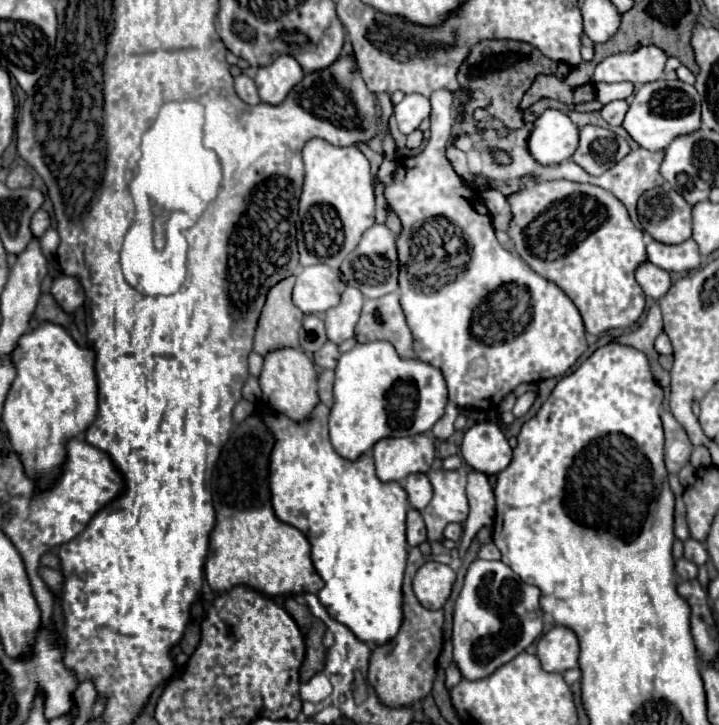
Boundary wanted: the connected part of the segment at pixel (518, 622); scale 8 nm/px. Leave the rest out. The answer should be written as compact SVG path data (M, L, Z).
M477 558L465 576L463 590L453 612L453 662L467 680L491 676L495 668L511 662L543 630L539 588L525 584L503 562Z

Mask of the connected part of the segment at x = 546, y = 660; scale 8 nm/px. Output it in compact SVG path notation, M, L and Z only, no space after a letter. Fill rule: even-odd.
M567 626L551 628L537 644L537 658L547 672L565 672L575 668L579 658L579 642L575 632Z

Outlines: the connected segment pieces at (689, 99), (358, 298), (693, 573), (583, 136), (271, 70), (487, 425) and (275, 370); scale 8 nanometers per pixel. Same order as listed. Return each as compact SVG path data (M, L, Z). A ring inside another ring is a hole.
M655 80L643 84L631 98L627 116L621 124L629 136L651 152L663 150L679 134L691 134L701 126L701 100L693 86L679 80Z
M347 286L341 296L339 306L329 308L325 312L325 330L327 330L327 338L331 342L341 344L343 340L353 338L353 330L359 320L363 302L365 302L365 296L357 288Z
M679 558L679 560L675 562L675 570L677 570L677 574L681 576L681 580L693 580L693 578L697 578L697 566L691 564L691 562L685 560L685 558Z
M587 124L579 128L579 148L571 156L571 160L591 176L601 176L627 154L629 144L625 138L613 134L607 128Z
M279 56L273 64L259 68L255 76L255 84L259 88L259 96L267 104L279 104L287 92L299 84L303 78L303 70L293 56Z
M495 410L487 412L487 420L473 424L461 442L465 462L483 474L499 474L511 460L511 448L499 424Z
M277 348L267 352L267 356L263 358L263 372L259 376L259 386L265 404L277 412L283 412L293 420L305 420L319 402L317 372L313 360L301 348Z

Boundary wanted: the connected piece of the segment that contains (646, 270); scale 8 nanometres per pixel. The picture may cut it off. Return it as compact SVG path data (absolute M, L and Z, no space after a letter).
M649 260L639 264L639 268L635 270L635 278L637 278L641 290L645 292L645 296L655 298L655 300L659 300L671 286L669 272L651 264Z

